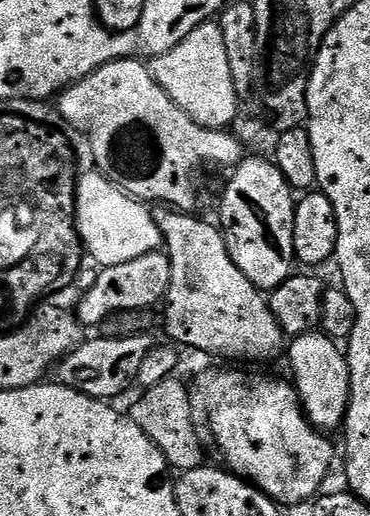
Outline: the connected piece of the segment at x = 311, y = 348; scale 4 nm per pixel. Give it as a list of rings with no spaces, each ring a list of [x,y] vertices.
[[[316,330],[296,336],[288,344],[288,353],[289,367],[293,370],[291,379],[305,416],[322,433],[333,433],[336,427],[338,430],[345,422],[345,414],[349,412],[349,366],[344,350],[328,335]]]

